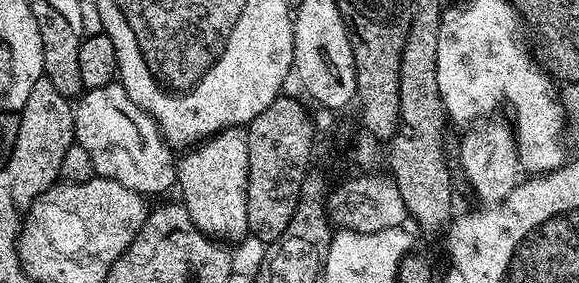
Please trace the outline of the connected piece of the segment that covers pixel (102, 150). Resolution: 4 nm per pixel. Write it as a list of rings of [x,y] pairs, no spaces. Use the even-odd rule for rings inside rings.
[[[119,82],[88,90],[76,101],[73,110],[75,143],[87,150],[94,173],[135,190],[140,196],[152,198],[171,189],[177,182],[174,149],[166,144],[161,131],[127,94]]]

